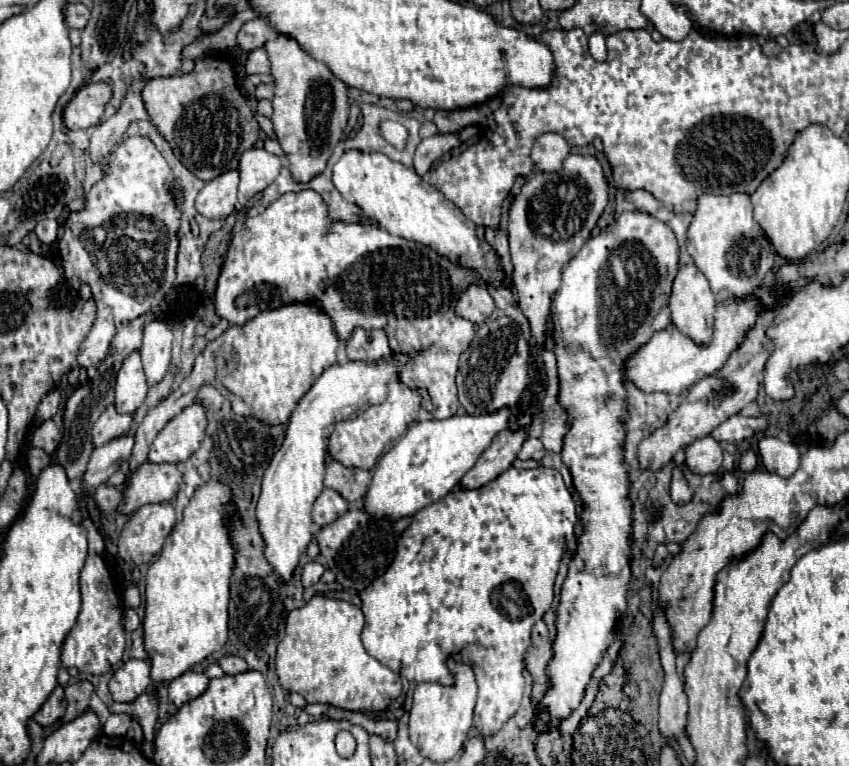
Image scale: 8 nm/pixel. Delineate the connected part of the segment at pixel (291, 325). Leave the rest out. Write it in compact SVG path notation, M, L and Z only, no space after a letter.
M315 300L311 304L309 302L293 302L293 304L285 304L281 308L275 308L275 310L265 310L243 326L229 326L217 340L213 340L205 346L199 358L196 357L191 374L187 376L187 380L183 380L179 390L171 392L159 406L155 406L153 410L147 412L145 420L139 424L137 434L135 434L135 452L129 462L131 472L147 460L149 446L155 440L155 436L161 432L161 428L173 416L177 416L185 406L193 404L193 400L203 384L215 386L219 392L227 394L227 400L231 402L235 414L255 416L255 418L263 420L265 424L285 424L289 420L293 408L297 406L297 402L311 388L311 384L323 374L325 368L329 368L331 364L337 362L335 360L337 346L339 346L339 338L335 334L333 320L321 310L321 306Z

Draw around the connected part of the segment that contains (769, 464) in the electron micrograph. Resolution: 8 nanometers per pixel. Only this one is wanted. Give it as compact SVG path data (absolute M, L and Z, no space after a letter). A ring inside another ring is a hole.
M779 438L759 440L759 458L769 472L789 478L799 468L799 450L793 442L781 442Z

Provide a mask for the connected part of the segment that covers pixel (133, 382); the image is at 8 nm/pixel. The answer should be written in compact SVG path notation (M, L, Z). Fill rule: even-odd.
M133 350L117 374L115 384L115 404L119 412L135 412L147 396L147 378L143 372L143 362L137 350Z

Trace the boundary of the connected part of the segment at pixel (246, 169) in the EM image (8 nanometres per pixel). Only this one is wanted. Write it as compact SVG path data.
M251 148L243 152L239 162L239 206L245 206L255 194L263 192L279 176L281 166L281 158L263 148Z

